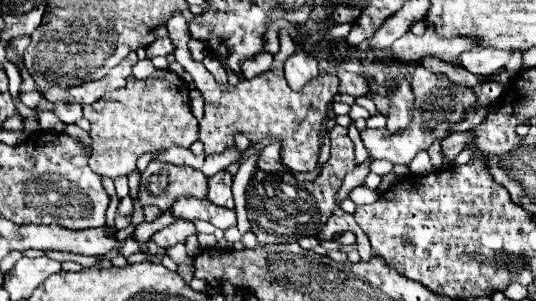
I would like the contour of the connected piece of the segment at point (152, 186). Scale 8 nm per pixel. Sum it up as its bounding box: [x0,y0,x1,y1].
[132,161,208,225]

